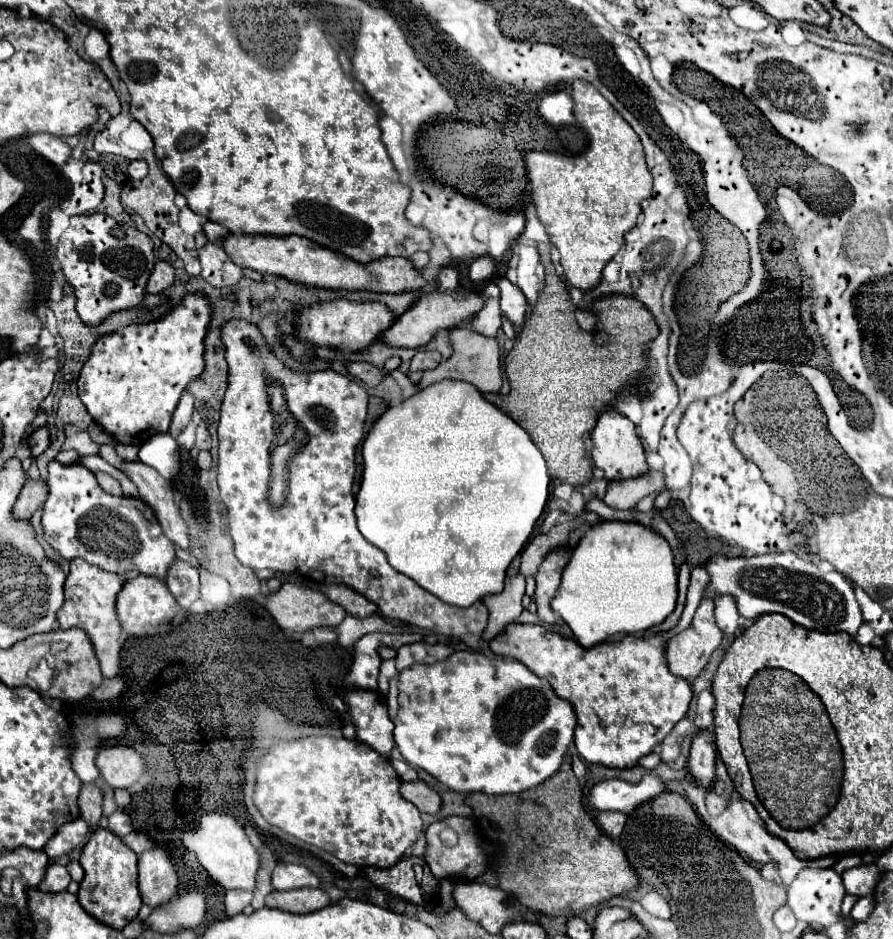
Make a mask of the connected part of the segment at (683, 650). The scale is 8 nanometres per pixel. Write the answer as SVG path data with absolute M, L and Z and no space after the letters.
M705 596L699 604L699 608L695 610L695 616L693 616L693 622L687 630L671 636L667 640L667 646L665 646L665 658L667 658L667 664L669 664L669 670L671 674L675 676L681 676L685 680L691 680L691 678L697 678L699 672L707 666L711 654L719 648L723 640L723 632L717 628L715 624L715 618L713 618L713 598Z

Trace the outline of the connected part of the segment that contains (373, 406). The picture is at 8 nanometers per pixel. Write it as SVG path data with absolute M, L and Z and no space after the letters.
M377 396L369 398L369 414L367 414L367 422L365 422L365 432L371 430L371 426L385 414L385 410L389 408L389 404Z

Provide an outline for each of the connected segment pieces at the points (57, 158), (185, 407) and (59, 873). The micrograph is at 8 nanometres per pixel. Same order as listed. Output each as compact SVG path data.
M33 134L29 136L29 144L37 154L47 158L55 166L65 164L71 156L71 148L61 138L51 136L51 134Z
M183 392L179 404L177 404L177 410L173 414L173 420L171 420L171 426L169 426L169 434L173 438L179 436L179 432L191 422L191 416L193 416L193 410L195 410L195 396L191 392Z
M53 862L53 864L49 864L49 868L45 872L45 878L41 880L39 886L47 886L47 892L61 892L61 890L67 888L69 882L71 882L71 876L65 870L65 866Z

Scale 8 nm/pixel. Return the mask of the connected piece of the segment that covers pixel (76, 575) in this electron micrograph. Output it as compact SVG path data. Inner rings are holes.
M79 558L69 562L69 566L71 570L65 582L65 604L57 612L59 628L81 628L93 642L93 650L101 664L103 676L113 678L119 670L119 650L121 650L121 626L115 614L115 596L121 590L123 580L119 574L109 574Z

